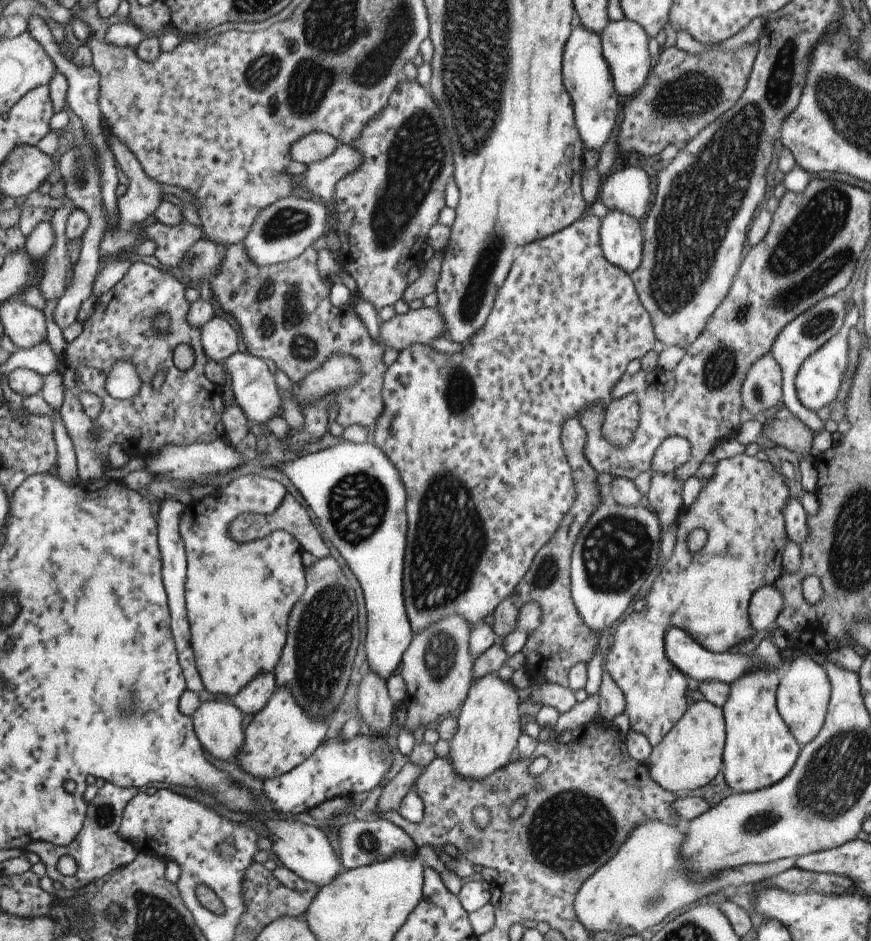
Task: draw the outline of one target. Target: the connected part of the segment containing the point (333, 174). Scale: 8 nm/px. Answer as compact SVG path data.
M339 144L327 158L309 163L305 173L302 174L304 189L317 196L317 199L320 196L326 204L329 220L332 216L331 204L334 202L335 183L358 169L361 161L361 153L355 147Z

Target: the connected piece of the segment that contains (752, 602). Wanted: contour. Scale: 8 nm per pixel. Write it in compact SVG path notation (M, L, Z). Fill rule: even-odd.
M763 585L753 592L748 602L748 619L753 630L761 632L773 628L782 602L783 597L774 585Z

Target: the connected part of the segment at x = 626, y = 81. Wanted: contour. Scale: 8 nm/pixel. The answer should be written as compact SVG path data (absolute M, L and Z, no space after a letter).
M624 18L618 21L609 21L597 35L615 92L619 96L633 96L645 84L645 79L653 63L647 51L649 38L646 32L636 22Z

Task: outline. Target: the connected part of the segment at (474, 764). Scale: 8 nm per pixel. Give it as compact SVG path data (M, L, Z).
M496 672L472 679L465 700L455 713L456 731L448 742L447 758L451 759L455 774L464 779L485 779L513 759L521 733L518 700L514 686L509 681L501 680Z

